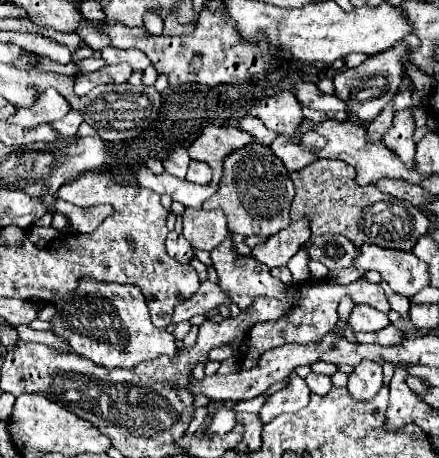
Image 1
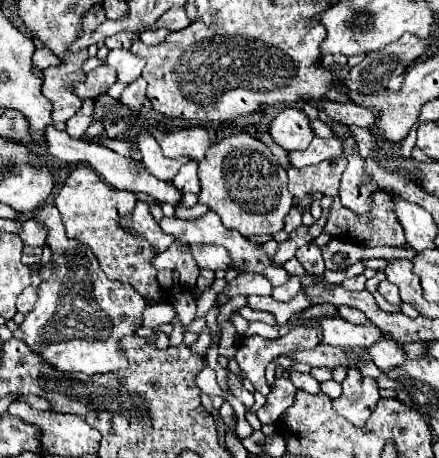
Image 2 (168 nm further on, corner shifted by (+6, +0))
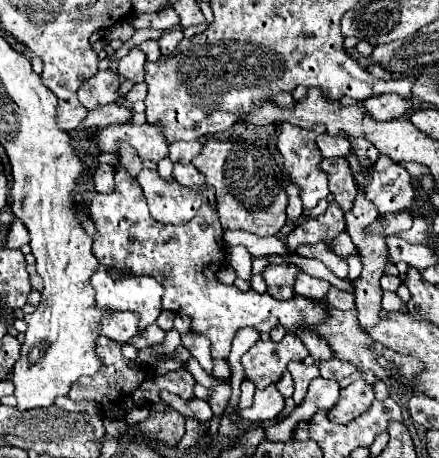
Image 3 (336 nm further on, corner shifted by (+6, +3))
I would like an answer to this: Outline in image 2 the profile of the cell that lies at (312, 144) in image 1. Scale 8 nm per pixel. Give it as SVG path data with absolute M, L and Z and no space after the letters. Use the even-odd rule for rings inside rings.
M314 137L306 151L288 151L288 161L292 167L306 167L340 155L342 155L342 143L336 137L330 139Z

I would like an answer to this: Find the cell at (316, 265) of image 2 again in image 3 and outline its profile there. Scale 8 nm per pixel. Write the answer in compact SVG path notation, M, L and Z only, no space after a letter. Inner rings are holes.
M342 232L338 236L338 244L334 244L334 246L336 246L336 254L342 256L342 258L350 258L350 256L356 254L354 244L352 244L352 240L350 240L350 236L346 232Z

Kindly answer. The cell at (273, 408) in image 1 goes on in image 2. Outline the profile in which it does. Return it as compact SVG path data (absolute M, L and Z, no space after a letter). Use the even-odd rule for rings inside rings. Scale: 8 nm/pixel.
M280 377L274 381L274 389L270 391L270 395L266 397L266 403L256 411L260 423L268 423L268 425L274 425L278 421L278 417L294 403L294 395L296 395L296 387Z

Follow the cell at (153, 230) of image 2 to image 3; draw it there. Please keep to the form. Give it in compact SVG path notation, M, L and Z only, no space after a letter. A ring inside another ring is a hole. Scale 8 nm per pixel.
M114 166L114 182L116 188L110 194L96 192L90 202L90 216L96 224L96 236L94 236L94 254L100 264L116 266L120 270L128 270L132 274L150 274L154 276L162 288L162 308L168 308L172 312L180 312L192 318L192 332L200 332L210 338L212 342L212 358L226 358L232 346L232 338L240 328L252 326L260 332L270 332L276 324L282 324L286 330L292 330L294 326L310 326L318 324L326 318L326 308L322 304L316 304L312 300L302 300L302 296L290 298L290 300L275 300L267 292L258 293L252 289L243 292L236 286L224 286L218 282L216 272L226 266L226 242L224 242L224 228L220 226L216 208L202 206L194 220L186 224L158 224L148 212L146 198L142 196L142 188L132 178L124 166Z

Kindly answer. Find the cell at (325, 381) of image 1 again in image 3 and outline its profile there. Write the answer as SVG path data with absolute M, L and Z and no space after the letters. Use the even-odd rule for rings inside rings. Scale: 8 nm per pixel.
M290 362L288 364L288 372L294 378L294 396L292 398L294 398L296 405L299 405L304 400L306 392L308 392L310 382L320 376L320 370L314 364L306 366L304 362Z

